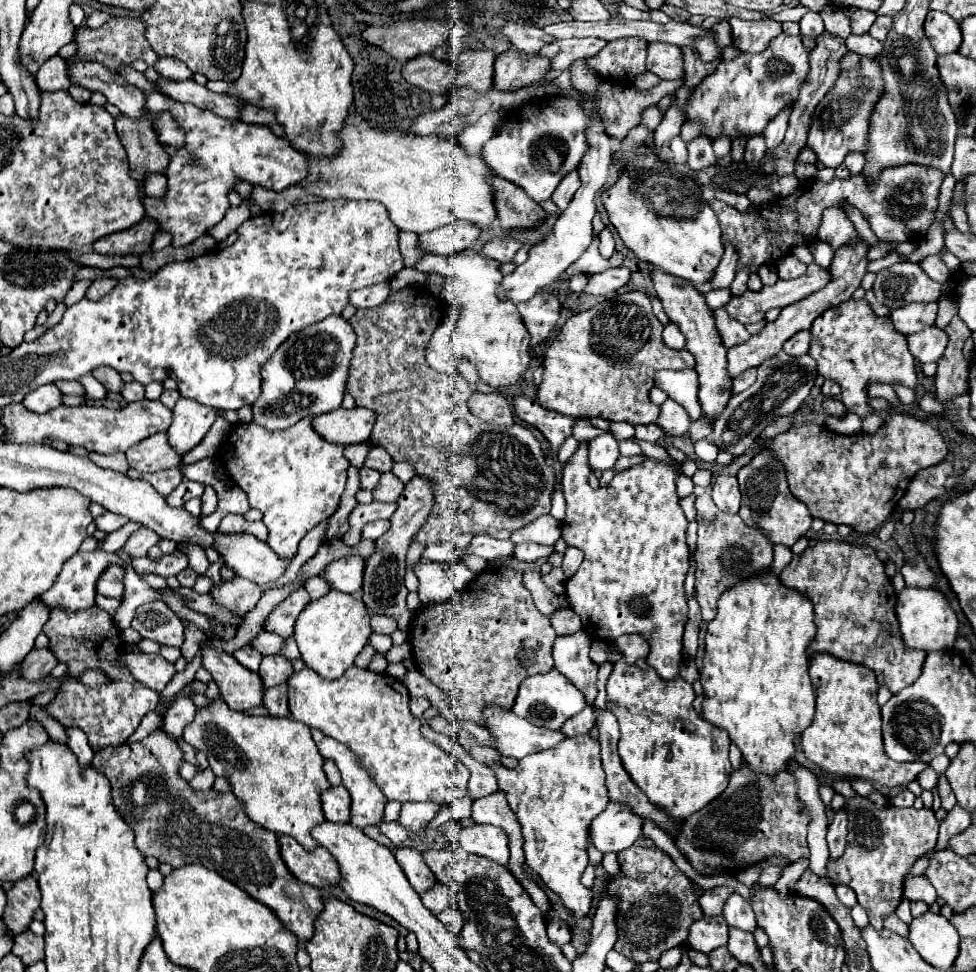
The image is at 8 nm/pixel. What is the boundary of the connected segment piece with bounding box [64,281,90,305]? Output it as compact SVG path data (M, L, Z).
M84 281L84 283L78 283L76 287L72 287L72 291L68 291L68 295L66 295L66 305L74 305L74 303L78 303L82 297L84 297L84 293L86 293L86 289L90 287L90 281Z

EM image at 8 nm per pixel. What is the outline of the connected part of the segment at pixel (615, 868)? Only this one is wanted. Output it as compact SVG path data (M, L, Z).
M610 852L604 855L601 864L609 876L617 875L620 872L616 853Z

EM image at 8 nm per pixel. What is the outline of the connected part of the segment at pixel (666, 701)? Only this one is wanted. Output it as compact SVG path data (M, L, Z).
M622 659L616 661L612 675L606 683L608 701L606 707L618 717L620 723L620 743L618 753L624 769L632 777L632 781L646 793L648 801L662 811L666 811L674 819L686 819L692 813L700 811L712 799L716 799L728 787L732 765L728 759L730 737L722 727L716 727L702 719L694 707L694 689L684 679L672 679L672 683L660 679L656 671L640 659L640 663L628 665Z

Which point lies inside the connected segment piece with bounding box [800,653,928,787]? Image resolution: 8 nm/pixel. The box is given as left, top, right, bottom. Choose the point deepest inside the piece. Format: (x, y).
(844, 739)

